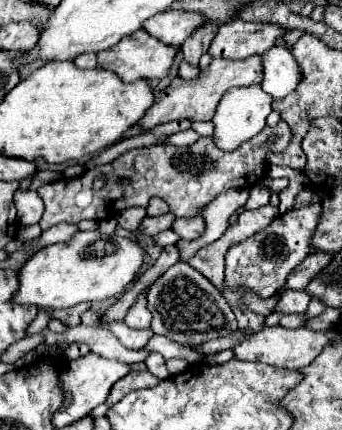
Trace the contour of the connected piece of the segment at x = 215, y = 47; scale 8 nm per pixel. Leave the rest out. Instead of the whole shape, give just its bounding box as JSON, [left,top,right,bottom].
[209,20,283,60]

